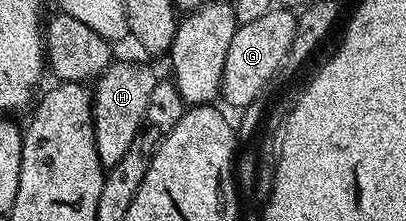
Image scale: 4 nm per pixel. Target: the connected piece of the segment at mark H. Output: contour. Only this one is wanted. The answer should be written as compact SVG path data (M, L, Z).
M112 62L111 66L94 80L93 98L91 108L93 109L93 133L97 145L97 157L103 162L104 168L111 168L125 157L129 145L133 145L133 137L139 135L139 127L143 124L145 109L149 109L149 96L153 89L161 81L160 76L155 76L155 71L147 63L119 63Z

